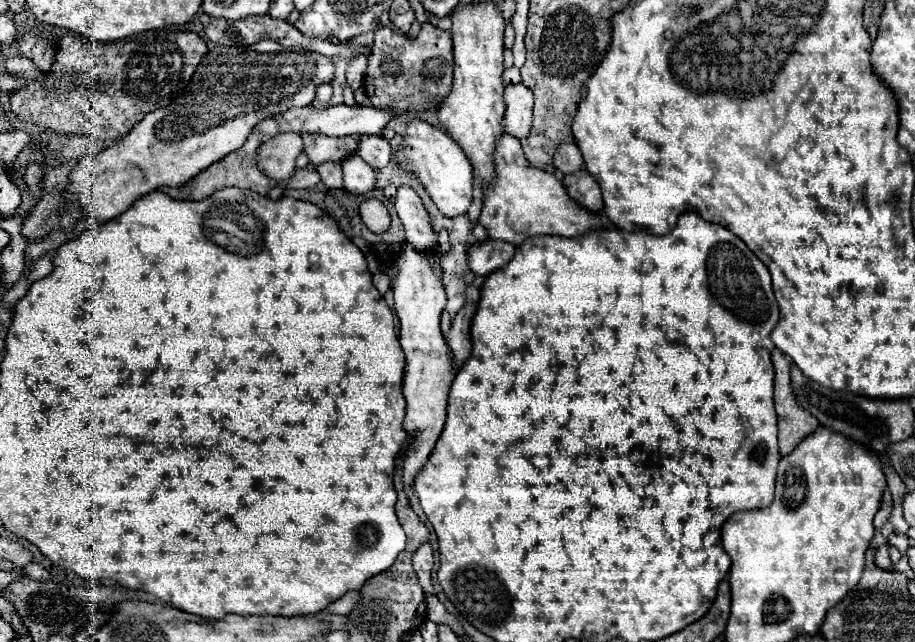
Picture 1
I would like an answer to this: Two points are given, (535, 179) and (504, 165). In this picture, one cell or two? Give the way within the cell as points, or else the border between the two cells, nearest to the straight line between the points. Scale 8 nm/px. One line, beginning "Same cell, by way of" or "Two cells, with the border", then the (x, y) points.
Same cell, by way of (519, 181)

